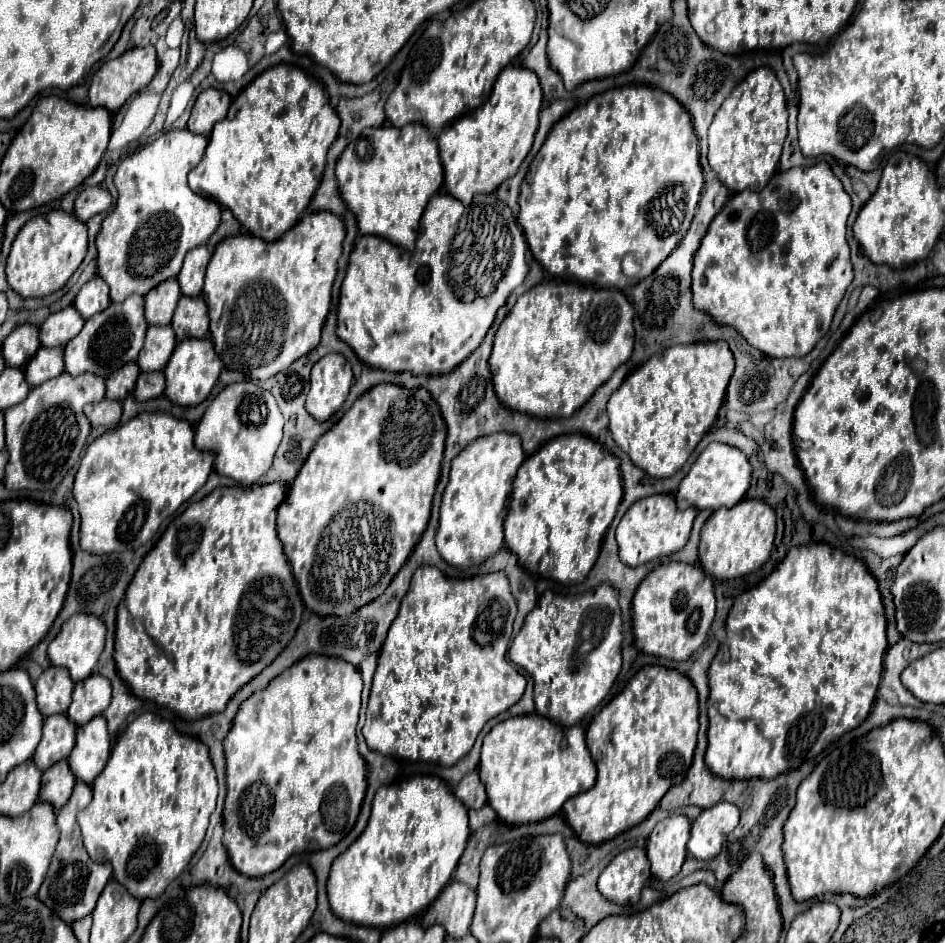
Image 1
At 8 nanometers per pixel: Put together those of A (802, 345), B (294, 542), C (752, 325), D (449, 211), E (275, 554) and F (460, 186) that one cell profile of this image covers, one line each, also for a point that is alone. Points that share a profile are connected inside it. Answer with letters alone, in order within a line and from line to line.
A C
B
D
E
F

